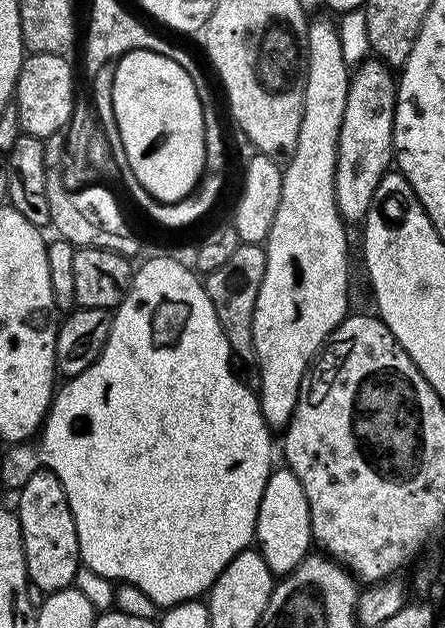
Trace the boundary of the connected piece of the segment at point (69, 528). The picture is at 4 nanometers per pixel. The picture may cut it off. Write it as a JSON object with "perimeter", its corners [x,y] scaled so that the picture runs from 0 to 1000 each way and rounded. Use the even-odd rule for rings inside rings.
{"perimeter":[[[94,745],[65,758],[65,764],[40,782],[43,839],[52,855],[52,877],[61,900],[61,919],[81,941],[97,939],[99,947],[124,946],[162,932],[182,900],[173,834],[146,790],[137,764],[110,747]]]}

